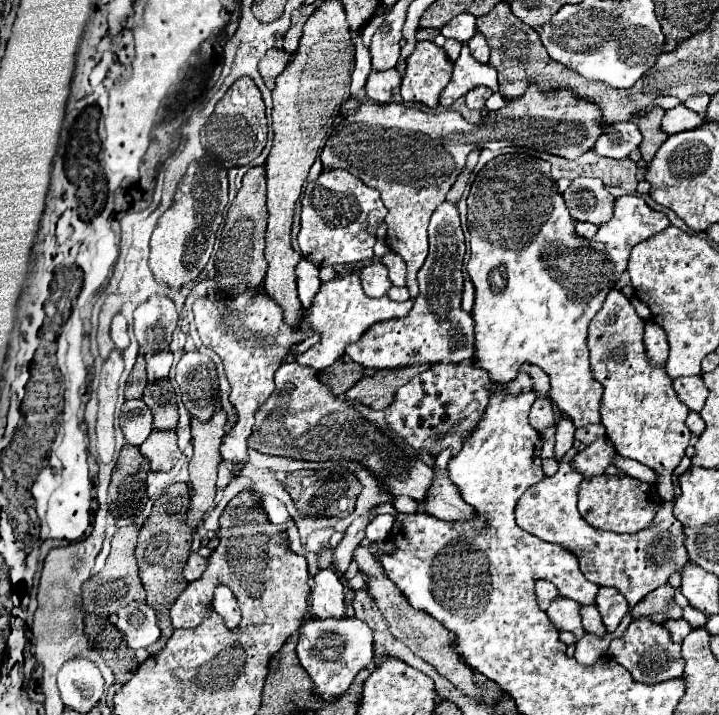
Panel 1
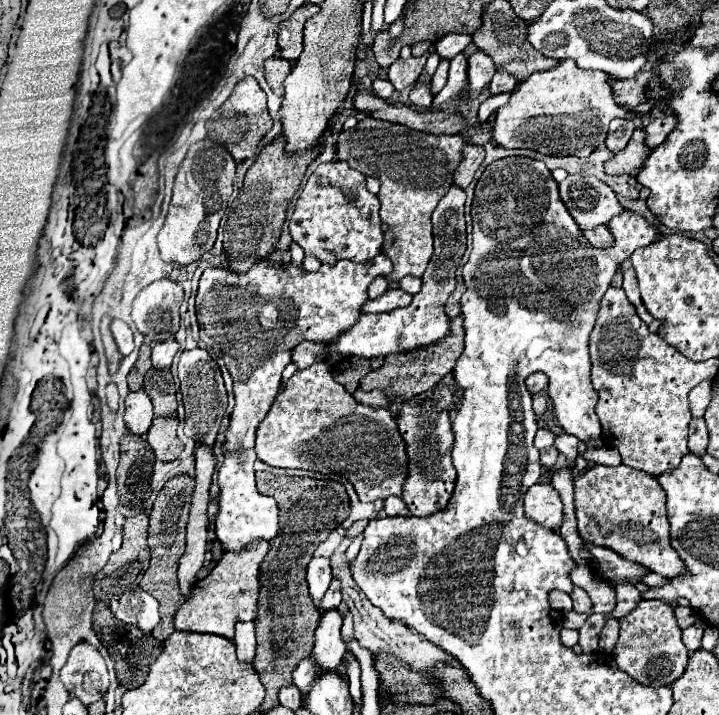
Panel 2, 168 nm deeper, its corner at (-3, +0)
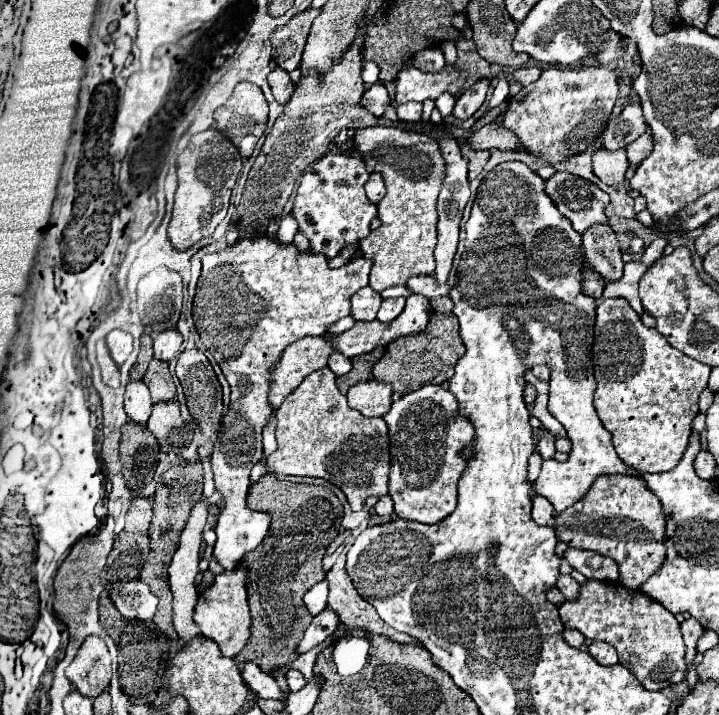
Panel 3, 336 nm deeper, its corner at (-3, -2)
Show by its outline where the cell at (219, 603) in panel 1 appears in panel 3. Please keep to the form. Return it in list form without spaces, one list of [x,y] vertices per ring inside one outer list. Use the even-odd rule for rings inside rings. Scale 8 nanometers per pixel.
[[[244,663],[242,677],[248,683],[248,687],[260,697],[260,699],[284,699],[284,691],[278,687],[276,679],[270,673],[264,673],[254,663]]]

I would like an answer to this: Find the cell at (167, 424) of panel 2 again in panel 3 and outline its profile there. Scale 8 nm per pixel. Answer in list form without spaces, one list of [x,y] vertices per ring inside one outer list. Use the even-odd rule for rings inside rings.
[[[176,399],[154,403],[146,427],[154,433],[164,453],[182,453],[194,437],[194,431],[180,415],[180,403]]]

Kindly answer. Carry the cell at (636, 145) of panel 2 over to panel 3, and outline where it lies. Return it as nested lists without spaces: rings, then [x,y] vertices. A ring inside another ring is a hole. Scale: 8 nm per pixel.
[[[598,149],[592,155],[592,171],[606,185],[620,185],[628,171],[628,159],[624,155],[624,149],[618,151]]]

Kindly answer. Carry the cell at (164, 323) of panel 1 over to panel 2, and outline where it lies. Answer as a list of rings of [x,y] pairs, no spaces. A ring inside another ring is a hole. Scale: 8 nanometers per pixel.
[[[154,281],[134,299],[132,319],[148,343],[162,343],[176,335],[184,291],[176,281]]]

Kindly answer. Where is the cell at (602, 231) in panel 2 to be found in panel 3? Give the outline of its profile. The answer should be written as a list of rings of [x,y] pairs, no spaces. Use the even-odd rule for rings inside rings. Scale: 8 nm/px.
[[[592,225],[582,233],[584,257],[596,271],[610,283],[618,281],[624,273],[624,263],[620,257],[618,239],[610,225]]]

